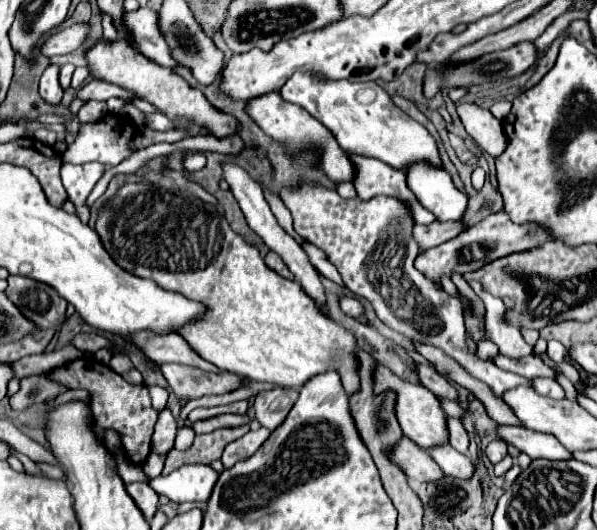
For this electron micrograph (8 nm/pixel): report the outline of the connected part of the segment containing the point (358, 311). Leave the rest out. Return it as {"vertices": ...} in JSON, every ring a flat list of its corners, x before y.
{"vertices":[[343,296,341,298,341,310,353,318,359,318,365,314,365,308,363,304,357,300,357,298,349,298,349,296]]}

